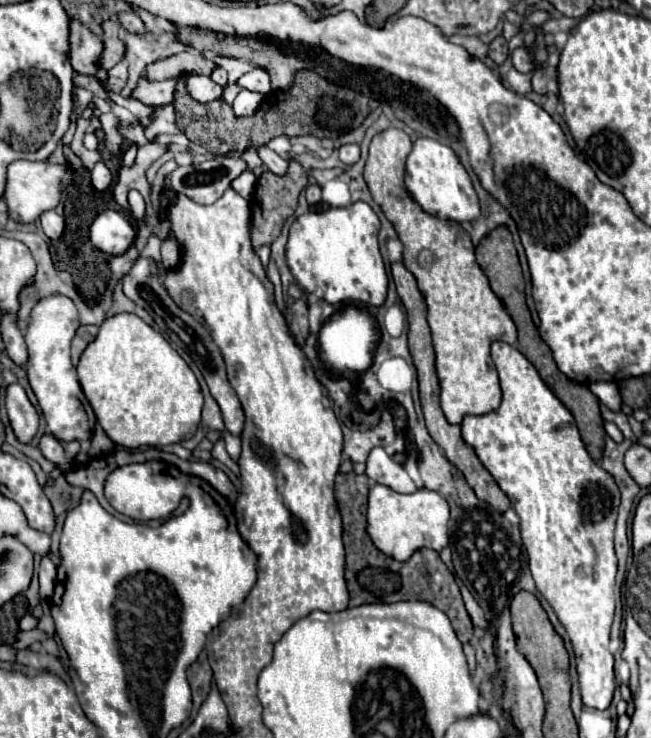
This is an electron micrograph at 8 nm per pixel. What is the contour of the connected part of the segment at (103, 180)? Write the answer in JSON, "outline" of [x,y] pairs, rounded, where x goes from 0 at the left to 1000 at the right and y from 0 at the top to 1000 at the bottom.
{"outline":[[[151,218],[144,224],[144,229],[138,232],[138,237],[141,237],[141,251],[151,259],[160,259],[169,251],[169,245],[172,245],[172,234],[169,234],[169,229],[157,218]]]}

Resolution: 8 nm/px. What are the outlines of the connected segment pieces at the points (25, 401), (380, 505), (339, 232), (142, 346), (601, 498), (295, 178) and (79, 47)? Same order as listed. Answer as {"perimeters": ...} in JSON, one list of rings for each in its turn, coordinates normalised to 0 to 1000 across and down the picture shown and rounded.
{"perimeters":[[[[28,519],[9,524],[9,557],[25,592],[34,600],[46,600],[58,584],[58,560]]],[[[575,657],[565,668],[565,725],[575,738],[605,755],[608,760],[624,760],[645,741],[661,741],[676,747],[688,738],[688,706],[691,687],[685,676],[661,663],[642,663],[639,668],[618,671],[593,657]]],[[[559,272],[461,291],[445,305],[439,329],[442,364],[467,394],[495,394],[501,411],[522,413],[531,408],[556,408],[584,416],[593,408],[596,373],[581,337],[581,313],[584,299]]],[[[203,424],[175,427],[154,440],[151,457],[132,470],[123,484],[120,516],[147,560],[151,573],[178,603],[187,603],[194,608],[249,606],[261,600],[280,600],[292,595],[304,581],[307,557],[313,549],[304,514],[298,511],[286,489],[258,467],[258,462]]],[[[774,462],[756,465],[756,486],[768,511],[771,546],[750,562],[719,562],[710,570],[710,595],[728,608],[740,630],[762,649],[777,668],[786,690],[799,701],[802,736],[811,749],[814,776],[823,798],[845,817],[854,836],[866,847],[885,888],[885,912],[900,958],[928,963],[943,939],[943,890],[934,882],[937,847],[943,841],[943,790],[946,790],[946,752],[943,752],[943,711],[952,684],[952,665],[925,633],[919,633],[888,587],[882,565],[857,543],[857,538],[829,514],[820,495],[786,467]]],[[[452,213],[442,215],[442,234],[436,234],[436,240],[424,240],[418,232],[409,232],[396,240],[390,264],[384,272],[384,280],[387,280],[384,318],[387,318],[390,337],[399,337],[402,332],[415,332],[430,318],[436,299],[452,289],[458,278],[458,264],[470,251],[473,251],[473,232]]],[[[108,26],[108,53],[114,53],[114,64],[108,64],[108,88],[114,96],[126,102],[147,102],[151,83],[160,69],[160,58],[151,47],[144,47],[135,37],[129,37],[120,26]]]]}

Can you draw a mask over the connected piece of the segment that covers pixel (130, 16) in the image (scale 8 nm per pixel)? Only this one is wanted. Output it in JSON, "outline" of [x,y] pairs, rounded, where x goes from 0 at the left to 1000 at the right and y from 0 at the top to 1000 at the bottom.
{"outline":[[[190,15],[190,18],[184,18],[184,20],[181,20],[181,26],[184,26],[187,37],[190,37],[190,39],[197,39],[200,45],[224,45],[224,39],[221,39],[221,31],[215,28],[215,23],[212,23],[209,18]]]}

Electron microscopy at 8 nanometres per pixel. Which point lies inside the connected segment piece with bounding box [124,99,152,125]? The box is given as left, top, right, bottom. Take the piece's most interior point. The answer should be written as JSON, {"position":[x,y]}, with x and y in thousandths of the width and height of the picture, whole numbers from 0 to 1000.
{"position":[218,152]}

